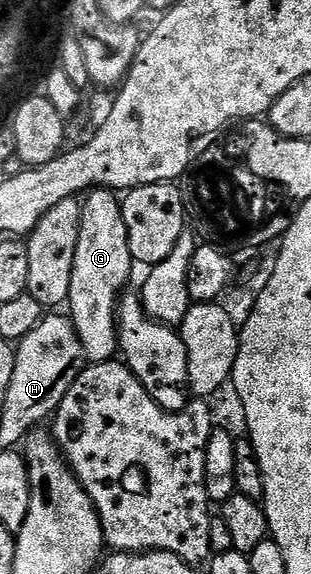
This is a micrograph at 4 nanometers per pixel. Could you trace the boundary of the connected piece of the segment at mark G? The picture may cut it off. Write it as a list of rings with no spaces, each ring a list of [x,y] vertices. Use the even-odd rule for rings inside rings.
[[[108,188],[92,189],[81,200],[79,247],[75,249],[75,270],[71,270],[71,294],[67,301],[67,312],[78,332],[86,361],[102,364],[103,361],[112,360],[118,355],[117,305],[119,297],[126,291],[125,283],[128,282],[133,268],[135,269],[135,261],[131,254],[131,246],[127,242],[127,222],[123,222],[123,210],[118,193]]]

